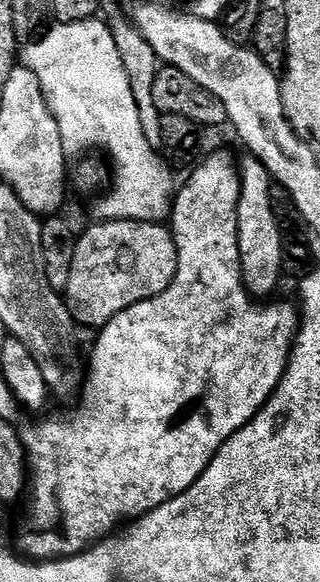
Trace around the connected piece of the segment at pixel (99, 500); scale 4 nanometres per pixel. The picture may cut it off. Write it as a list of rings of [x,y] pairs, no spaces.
[[[216,152],[213,156],[205,155],[202,162],[197,163],[195,167],[191,169],[192,177],[185,182],[184,185],[179,185],[178,191],[174,196],[174,203],[172,206],[172,214],[170,217],[170,227],[172,229],[172,237],[176,243],[176,249],[178,250],[178,270],[176,271],[176,277],[174,282],[170,282],[170,286],[166,291],[160,295],[150,298],[146,302],[138,302],[134,306],[130,306],[130,310],[122,310],[122,314],[118,314],[111,322],[104,325],[99,329],[98,335],[100,336],[96,340],[96,345],[92,348],[92,356],[90,352],[90,367],[87,369],[84,383],[82,385],[82,391],[79,393],[78,400],[81,400],[80,409],[77,410],[73,416],[68,416],[65,420],[44,420],[41,424],[36,424],[33,428],[26,428],[26,426],[20,428],[20,437],[24,443],[24,451],[28,453],[28,471],[30,473],[30,496],[32,492],[32,517],[28,520],[28,525],[20,532],[20,544],[18,548],[21,553],[29,560],[35,560],[37,562],[51,562],[54,560],[62,560],[65,556],[79,556],[93,544],[105,539],[109,534],[117,531],[116,524],[120,524],[124,519],[132,522],[137,518],[144,516],[147,512],[154,511],[158,506],[162,506],[168,500],[178,498],[186,490],[190,490],[190,486],[194,486],[194,482],[198,482],[200,475],[206,470],[206,466],[210,466],[210,462],[218,454],[218,450],[224,445],[231,436],[238,430],[242,430],[255,416],[260,413],[262,406],[268,401],[274,394],[274,390],[280,385],[281,378],[284,377],[284,372],[288,368],[288,360],[292,356],[292,345],[296,342],[296,336],[300,332],[300,314],[301,309],[297,307],[295,303],[287,304],[284,300],[273,299],[271,302],[261,302],[259,299],[253,297],[249,292],[248,287],[244,284],[244,275],[240,269],[240,251],[238,250],[238,202],[240,201],[240,170],[237,161],[231,160],[224,152]]]

